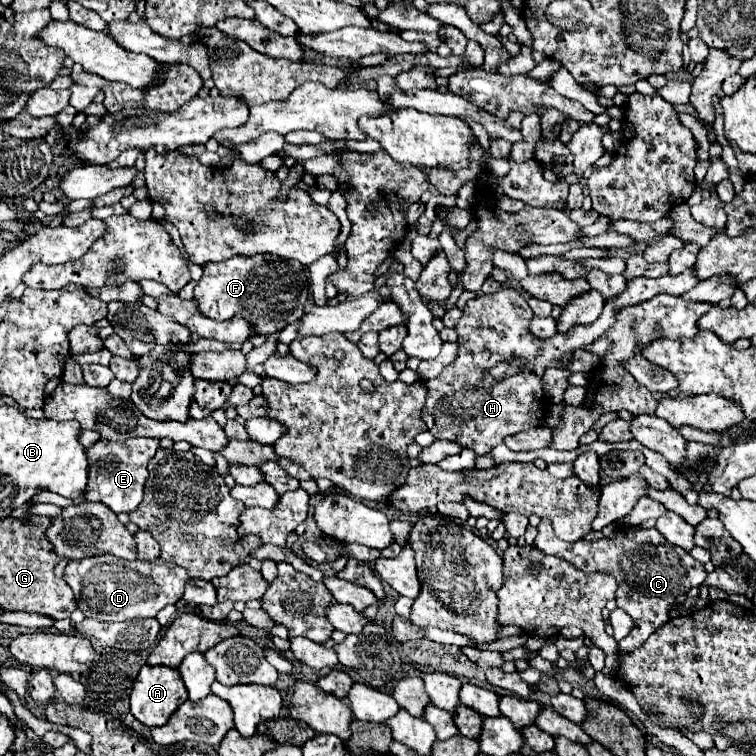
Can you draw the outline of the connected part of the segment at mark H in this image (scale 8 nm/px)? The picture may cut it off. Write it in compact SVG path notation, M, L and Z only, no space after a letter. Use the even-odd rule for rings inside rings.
M686 270L678 276L660 278L634 278L628 280L628 288L614 300L608 300L602 316L586 326L574 326L568 334L540 340L528 332L532 310L526 298L504 288L494 294L478 294L468 302L462 320L456 326L458 332L458 358L450 362L436 378L426 380L426 404L422 408L422 420L428 432L436 440L456 442L460 448L468 448L476 454L476 468L490 468L494 464L488 454L508 434L536 428L542 424L548 398L542 392L542 372L548 366L562 368L574 350L592 344L602 332L614 324L614 316L622 306L634 306L650 300L656 294L680 296L698 284L694 270Z

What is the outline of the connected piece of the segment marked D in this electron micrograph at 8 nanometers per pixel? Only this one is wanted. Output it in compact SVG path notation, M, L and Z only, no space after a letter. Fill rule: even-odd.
M102 554L84 560L70 560L64 580L72 588L74 596L78 596L78 608L86 618L100 622L126 622L154 618L164 606L178 604L178 600L184 596L188 574L181 566L162 560L124 562L116 556Z

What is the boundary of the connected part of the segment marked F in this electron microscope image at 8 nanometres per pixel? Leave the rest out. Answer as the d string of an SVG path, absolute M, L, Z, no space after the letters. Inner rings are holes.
M234 256L226 262L206 262L204 276L194 288L198 310L212 320L230 320L242 316L254 324L254 332L272 336L304 316L308 302L306 266L294 262L270 262L270 256Z

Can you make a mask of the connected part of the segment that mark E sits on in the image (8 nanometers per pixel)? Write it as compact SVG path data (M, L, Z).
M134 438L134 440L98 440L92 448L88 448L88 460L90 460L90 478L84 492L84 498L88 502L102 502L112 512L132 512L142 502L144 482L148 478L148 462L158 450L158 440L150 438Z

